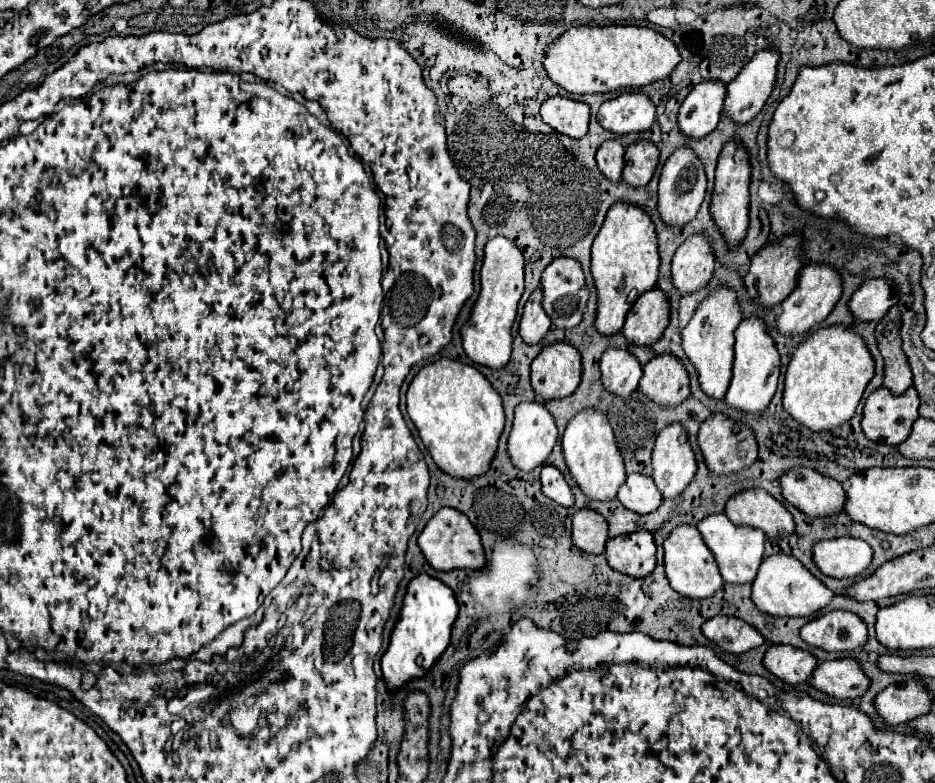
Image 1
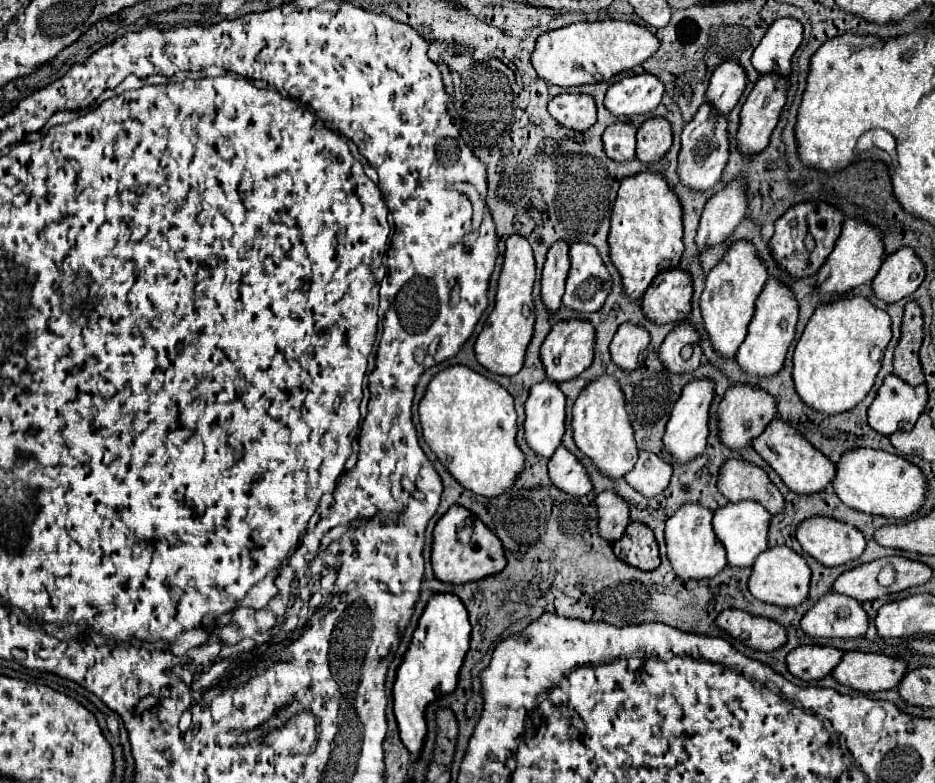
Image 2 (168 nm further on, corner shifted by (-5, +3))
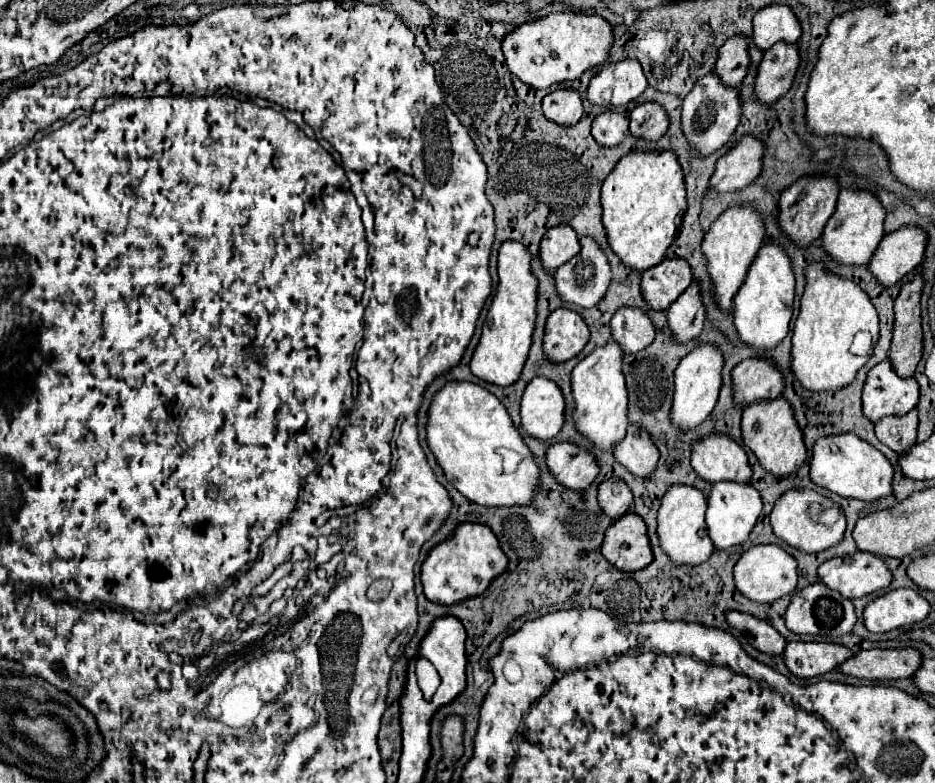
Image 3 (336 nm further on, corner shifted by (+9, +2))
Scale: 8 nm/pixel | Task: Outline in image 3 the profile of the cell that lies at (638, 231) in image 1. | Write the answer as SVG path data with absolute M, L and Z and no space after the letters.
M645 150L645 152L629 152L623 156L611 174L603 182L601 190L601 206L603 206L603 224L607 230L607 240L611 250L633 270L643 272L665 258L667 248L673 244L677 236L677 214L687 206L687 192L683 180L683 168L673 150Z

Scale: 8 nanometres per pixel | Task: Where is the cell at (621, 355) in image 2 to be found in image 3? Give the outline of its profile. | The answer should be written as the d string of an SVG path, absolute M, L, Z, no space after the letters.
M625 306L615 312L611 320L611 330L613 330L611 338L619 342L625 354L635 354L643 350L655 338L655 326L647 312L633 306Z

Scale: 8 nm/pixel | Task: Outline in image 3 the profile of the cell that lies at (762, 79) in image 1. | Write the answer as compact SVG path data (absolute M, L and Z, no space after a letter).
M769 4L753 16L753 42L761 50L769 50L775 42L795 42L801 36L801 24L791 6Z

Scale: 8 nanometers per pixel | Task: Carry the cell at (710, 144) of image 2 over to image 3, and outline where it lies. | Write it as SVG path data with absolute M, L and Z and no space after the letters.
M715 72L701 76L683 100L683 132L685 136L689 136L693 152L705 158L719 150L725 142L731 140L735 128L741 122L741 114L743 108L739 86L725 86Z

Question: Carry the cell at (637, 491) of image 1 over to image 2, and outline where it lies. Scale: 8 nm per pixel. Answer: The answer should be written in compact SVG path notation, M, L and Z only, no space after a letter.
M639 453L639 461L625 475L625 481L643 497L657 497L667 489L671 473L671 465L659 459L655 453Z

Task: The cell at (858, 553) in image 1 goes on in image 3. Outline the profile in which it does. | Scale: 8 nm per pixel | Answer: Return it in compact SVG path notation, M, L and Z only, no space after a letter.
M791 488L791 490L787 490L785 494L781 494L777 498L777 502L775 502L773 510L771 510L771 526L773 526L773 532L777 534L777 538L785 540L787 544L791 544L791 546L795 546L795 548L799 548L799 550L803 550L807 554L817 554L821 550L827 550L829 546L835 546L837 542L841 542L843 532L845 532L845 516L843 514L839 514L837 522L831 524L831 526L825 526L825 524L813 520L809 516L809 508L815 502L825 506L825 508L831 506L831 502L825 496L821 496L819 492L815 492L815 490Z

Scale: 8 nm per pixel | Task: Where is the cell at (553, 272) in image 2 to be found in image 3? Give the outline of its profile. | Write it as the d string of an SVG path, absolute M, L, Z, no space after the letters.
M553 226L549 232L545 232L545 238L541 240L541 262L545 270L555 272L557 266L565 264L579 250L579 236L571 226Z

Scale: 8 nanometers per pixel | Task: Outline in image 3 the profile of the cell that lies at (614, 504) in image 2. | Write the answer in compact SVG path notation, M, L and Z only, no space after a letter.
M609 478L599 486L599 506L613 520L619 520L633 510L633 492L621 478Z

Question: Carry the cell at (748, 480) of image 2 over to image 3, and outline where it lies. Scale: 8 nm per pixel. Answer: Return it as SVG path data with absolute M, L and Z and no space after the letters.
M715 432L693 442L691 466L703 478L713 482L733 480L749 482L749 462L745 450L727 434Z

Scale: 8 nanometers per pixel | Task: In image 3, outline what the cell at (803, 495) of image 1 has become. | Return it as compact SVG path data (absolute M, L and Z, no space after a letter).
M781 396L775 400L761 400L761 402L749 404L743 412L741 430L743 430L743 442L753 450L753 454L759 458L759 462L777 476L797 472L797 466L801 466L801 462L807 460L803 434L795 422L793 408Z

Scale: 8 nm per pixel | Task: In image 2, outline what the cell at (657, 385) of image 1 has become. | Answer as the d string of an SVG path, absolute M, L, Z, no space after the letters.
M679 323L659 347L659 359L671 373L691 373L701 365L699 333L687 325Z

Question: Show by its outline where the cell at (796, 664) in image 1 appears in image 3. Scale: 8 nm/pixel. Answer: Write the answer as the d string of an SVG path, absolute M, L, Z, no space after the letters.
M789 642L783 658L791 674L799 678L813 678L841 666L853 652L841 644L825 642Z

